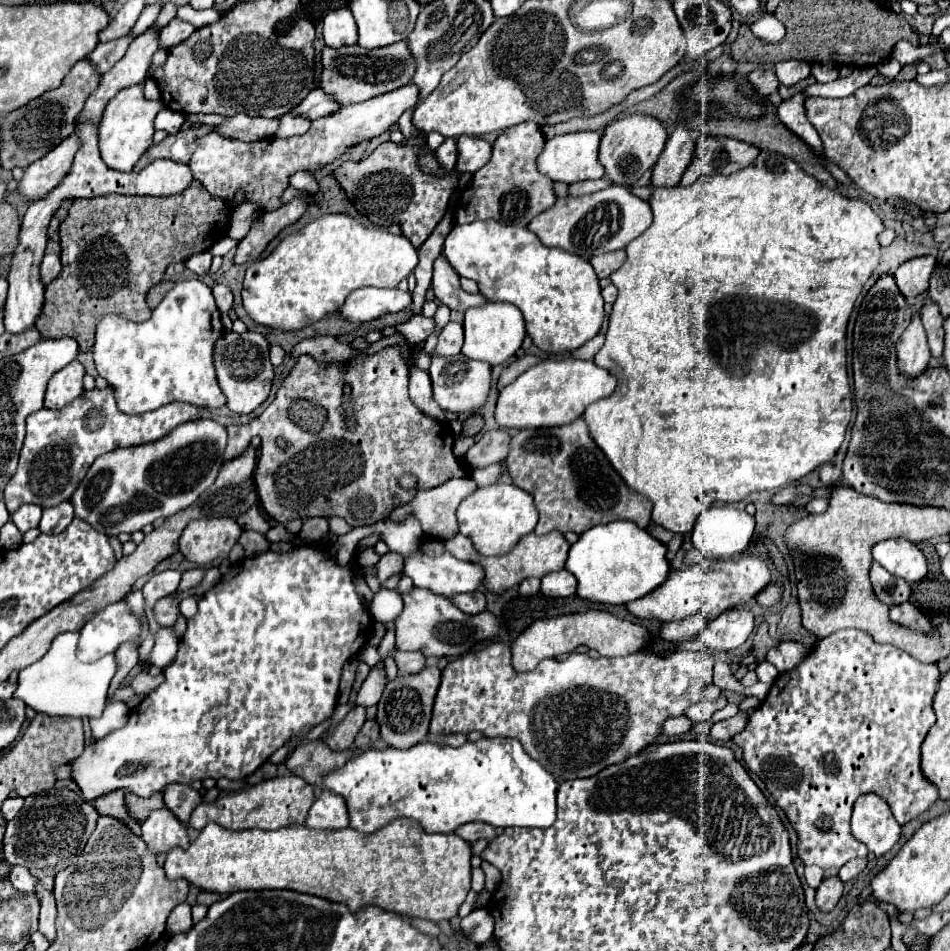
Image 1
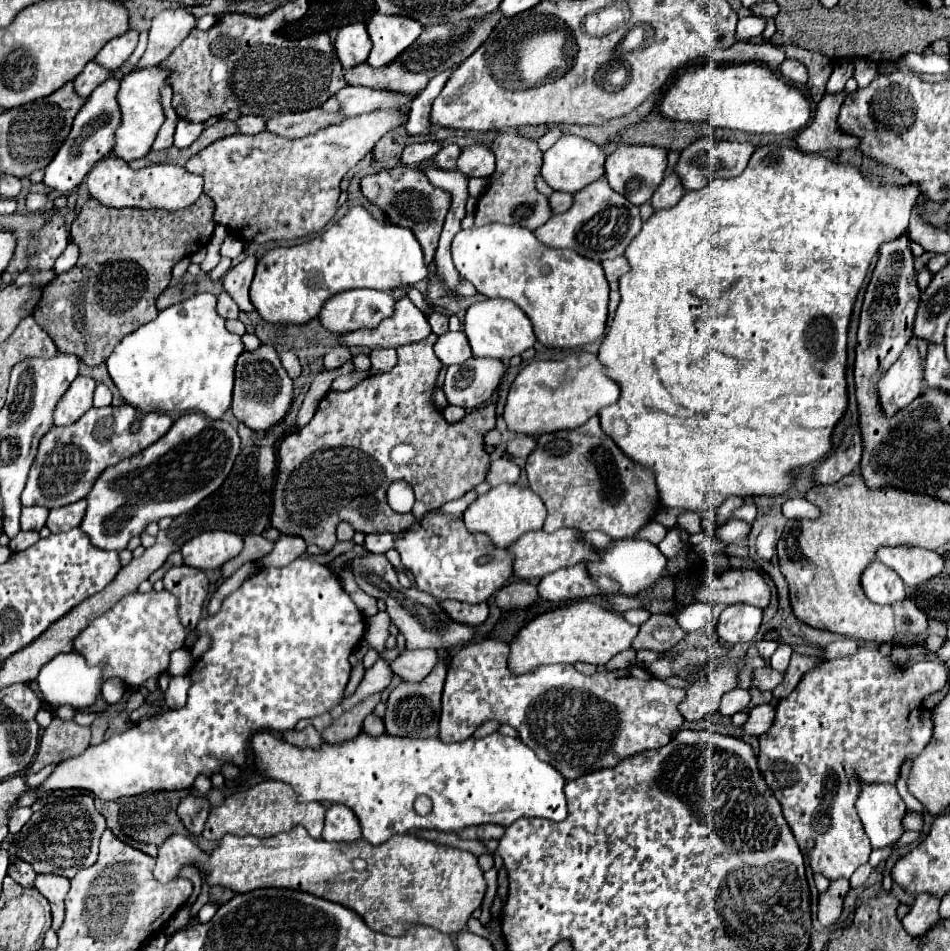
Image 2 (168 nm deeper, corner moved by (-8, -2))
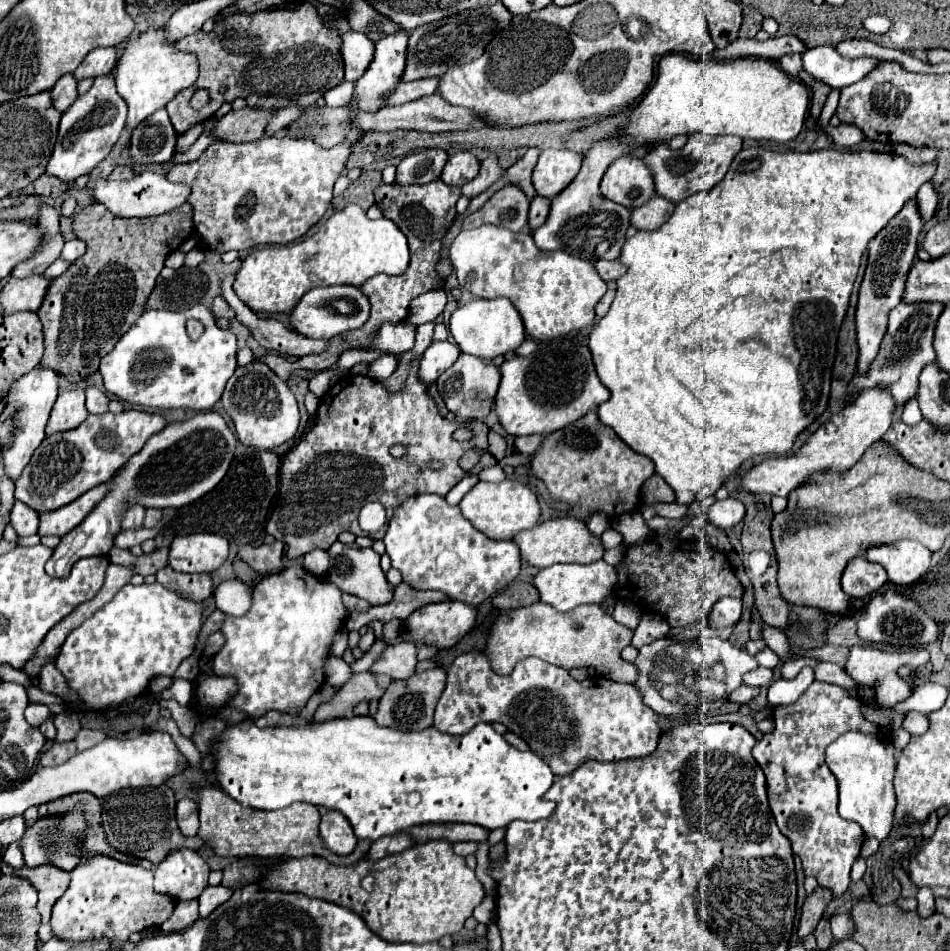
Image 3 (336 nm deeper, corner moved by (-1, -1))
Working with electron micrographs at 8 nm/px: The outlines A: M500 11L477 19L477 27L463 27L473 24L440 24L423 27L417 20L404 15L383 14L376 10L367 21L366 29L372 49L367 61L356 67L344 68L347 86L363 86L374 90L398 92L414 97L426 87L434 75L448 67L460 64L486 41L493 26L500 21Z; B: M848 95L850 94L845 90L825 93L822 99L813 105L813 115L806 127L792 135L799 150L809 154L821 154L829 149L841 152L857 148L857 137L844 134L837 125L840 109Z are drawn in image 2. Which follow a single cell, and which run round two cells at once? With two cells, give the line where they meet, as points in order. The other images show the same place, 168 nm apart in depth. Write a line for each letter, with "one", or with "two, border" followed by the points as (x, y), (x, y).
A: two, border (424, 27), (415, 40), (389, 63), (383, 66), (373, 66), (366, 62)
B: one

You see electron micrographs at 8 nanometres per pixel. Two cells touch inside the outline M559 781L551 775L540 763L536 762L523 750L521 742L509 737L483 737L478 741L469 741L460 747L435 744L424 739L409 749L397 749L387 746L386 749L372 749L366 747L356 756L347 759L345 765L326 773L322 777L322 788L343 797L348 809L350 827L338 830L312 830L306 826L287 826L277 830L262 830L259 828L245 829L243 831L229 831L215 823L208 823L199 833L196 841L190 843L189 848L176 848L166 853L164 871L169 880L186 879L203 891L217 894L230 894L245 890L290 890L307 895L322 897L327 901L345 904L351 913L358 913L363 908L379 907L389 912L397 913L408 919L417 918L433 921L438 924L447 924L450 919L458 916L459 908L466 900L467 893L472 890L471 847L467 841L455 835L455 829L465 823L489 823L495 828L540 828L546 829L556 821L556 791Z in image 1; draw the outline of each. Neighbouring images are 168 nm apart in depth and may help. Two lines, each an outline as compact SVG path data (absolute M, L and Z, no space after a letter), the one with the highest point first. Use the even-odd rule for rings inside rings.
M483 737L460 747L435 744L424 739L409 749L366 747L345 765L322 777L322 788L343 797L350 826L359 833L375 833L397 818L418 822L427 833L454 833L465 823L489 823L495 828L546 829L556 821L556 791L559 781L523 750L521 742L509 737Z
M397 818L390 822L382 829L375 831L369 835L357 832L351 826L338 830L312 830L306 826L287 826L277 830L262 830L259 828L245 829L243 831L229 831L215 823L208 823L199 833L196 841L190 843L189 848L176 848L169 853L166 853L166 861L164 863L164 871L169 880L186 879L189 884L192 884L203 891L214 892L217 894L230 894L245 890L290 890L298 891L299 893L307 893L307 895L315 895L322 897L327 901L345 904L351 913L358 913L363 908L372 906L379 907L389 912L397 913L408 919L417 918L433 921L438 924L447 924L450 919L458 916L459 908L466 900L467 893L472 890L472 865L471 865L471 847L467 841L455 835L455 833L427 833L418 825L418 822L407 818Z

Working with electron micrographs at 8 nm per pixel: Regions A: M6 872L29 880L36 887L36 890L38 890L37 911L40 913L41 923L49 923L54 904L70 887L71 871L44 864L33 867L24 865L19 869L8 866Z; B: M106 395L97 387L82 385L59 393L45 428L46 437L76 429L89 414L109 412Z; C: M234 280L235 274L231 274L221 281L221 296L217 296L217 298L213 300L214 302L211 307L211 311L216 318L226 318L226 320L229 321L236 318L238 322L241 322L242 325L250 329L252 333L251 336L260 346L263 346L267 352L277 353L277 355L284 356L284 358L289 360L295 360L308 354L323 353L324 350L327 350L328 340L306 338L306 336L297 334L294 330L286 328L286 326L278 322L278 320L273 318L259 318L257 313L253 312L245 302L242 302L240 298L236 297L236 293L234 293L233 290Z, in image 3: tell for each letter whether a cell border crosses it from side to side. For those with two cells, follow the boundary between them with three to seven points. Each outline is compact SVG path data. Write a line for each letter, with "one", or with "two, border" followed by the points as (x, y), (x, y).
A: one
B: two, border (84, 386), (84, 404), (89, 413)
C: two, border (221, 294), (223, 299), (233, 309), (236, 317)

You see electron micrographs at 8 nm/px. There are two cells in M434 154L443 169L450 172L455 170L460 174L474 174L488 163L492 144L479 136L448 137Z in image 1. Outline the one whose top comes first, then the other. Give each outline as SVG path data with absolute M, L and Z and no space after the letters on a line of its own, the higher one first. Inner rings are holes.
M461 135L456 138L458 152L454 170L458 173L474 174L484 167L491 157L492 144L479 136Z
M445 138L434 154L437 158L437 162L439 162L439 165L441 165L443 169L447 169L447 171L450 172L454 171L458 157L456 138Z

